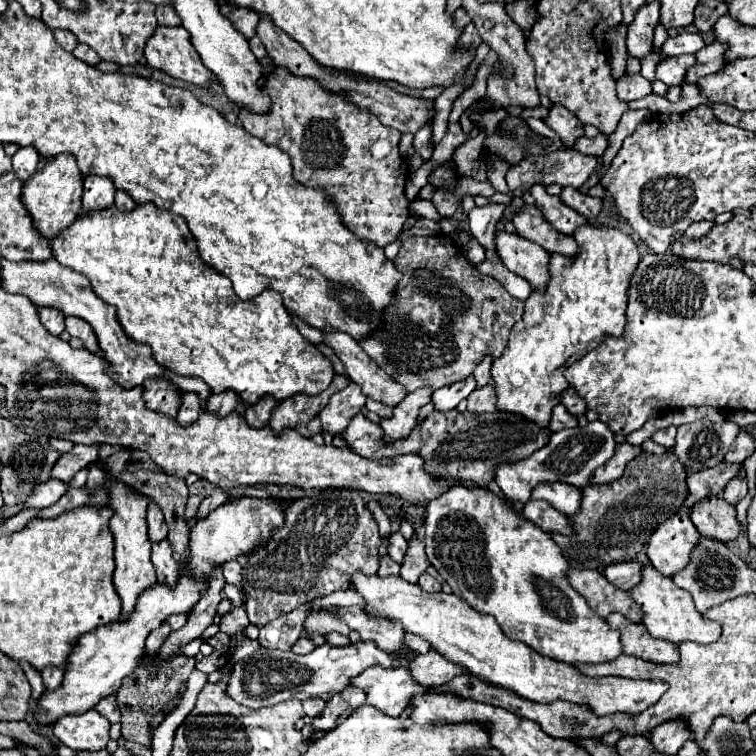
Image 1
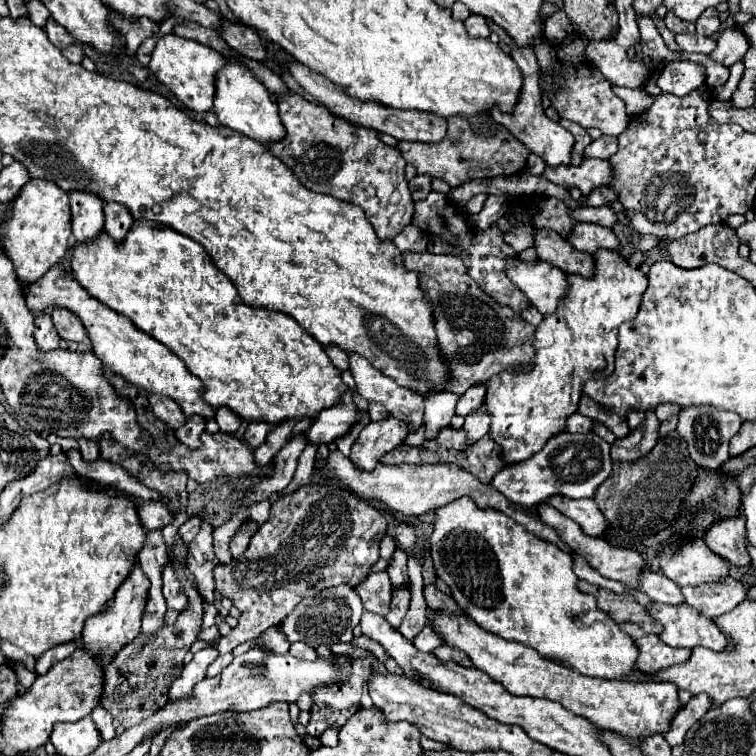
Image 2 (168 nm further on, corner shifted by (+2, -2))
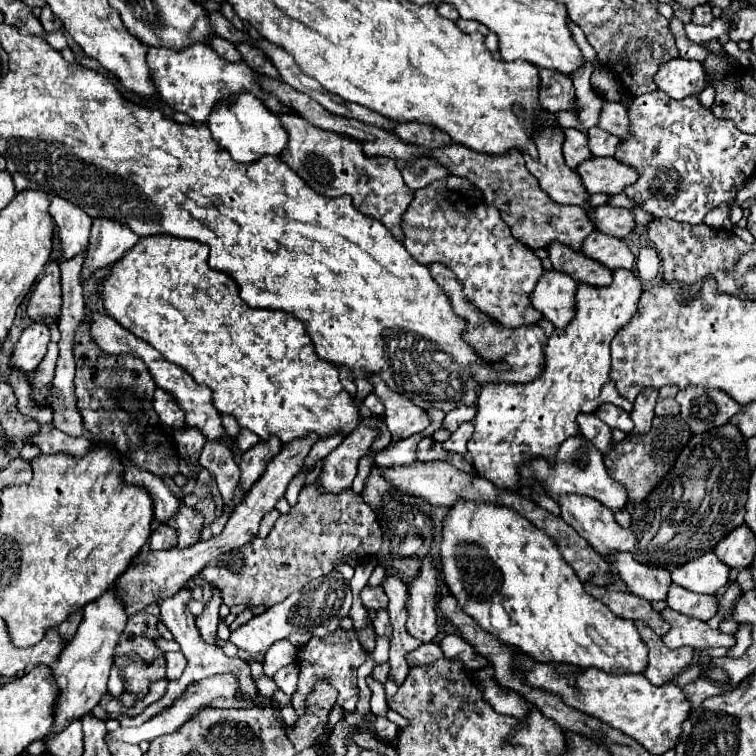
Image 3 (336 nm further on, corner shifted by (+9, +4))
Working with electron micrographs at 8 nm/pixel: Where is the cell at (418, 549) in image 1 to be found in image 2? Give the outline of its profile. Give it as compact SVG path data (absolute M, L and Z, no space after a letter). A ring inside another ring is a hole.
M403 584L403 586L399 586L399 588L393 590L391 608L389 608L389 614L385 616L393 628L399 628L399 624L403 622L407 610L409 610L409 602L411 602L409 584Z

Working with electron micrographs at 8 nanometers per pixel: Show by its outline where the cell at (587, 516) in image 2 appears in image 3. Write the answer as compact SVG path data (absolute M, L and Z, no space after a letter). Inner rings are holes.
M724 424L714 430L706 430L702 434L696 434L690 438L690 442L680 452L676 464L666 474L666 478L648 494L648 524L634 522L634 530L622 528L614 520L614 512L606 506L600 506L594 498L580 496L580 494L562 494L558 498L558 504L562 508L562 518L566 524L570 524L592 548L606 560L612 554L618 552L632 552L636 562L646 566L658 566L666 570L674 570L706 552L712 552L716 544L728 536L734 528L744 524L744 504L748 494L748 480L752 476L752 468L746 460L746 438L740 434L740 430L734 424Z

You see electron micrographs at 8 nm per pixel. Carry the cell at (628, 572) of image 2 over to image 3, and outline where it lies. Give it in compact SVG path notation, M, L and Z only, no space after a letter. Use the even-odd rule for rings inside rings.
M620 552L616 556L608 558L608 564L620 574L620 578L626 582L630 592L634 592L640 598L646 600L666 600L668 588L672 584L670 572L644 566L632 558L628 552Z

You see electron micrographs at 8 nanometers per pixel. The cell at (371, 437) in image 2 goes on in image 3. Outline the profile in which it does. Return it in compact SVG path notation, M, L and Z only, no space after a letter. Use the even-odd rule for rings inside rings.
M362 418L360 428L348 434L348 438L322 460L322 472L318 476L322 494L340 494L350 488L360 458L378 436L378 422L378 418Z

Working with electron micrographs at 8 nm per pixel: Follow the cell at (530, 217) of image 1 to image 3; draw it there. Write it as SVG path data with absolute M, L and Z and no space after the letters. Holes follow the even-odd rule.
M558 242L548 246L550 262L554 270L572 276L578 284L588 286L608 286L612 282L612 272L600 266L596 260L590 260L584 254L576 254L574 250L566 250Z

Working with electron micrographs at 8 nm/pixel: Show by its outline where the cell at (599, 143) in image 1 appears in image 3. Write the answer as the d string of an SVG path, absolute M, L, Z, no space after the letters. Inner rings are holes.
M592 126L588 130L588 146L594 156L614 156L618 142L620 140L616 140L608 132L602 132L598 126Z

